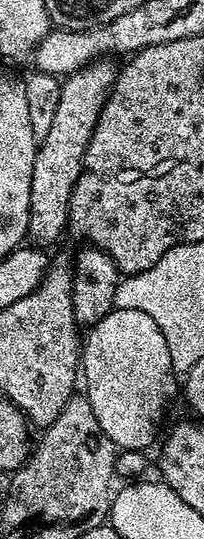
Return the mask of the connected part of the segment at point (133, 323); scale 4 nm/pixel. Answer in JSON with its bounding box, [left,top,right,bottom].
[80,307,179,451]

